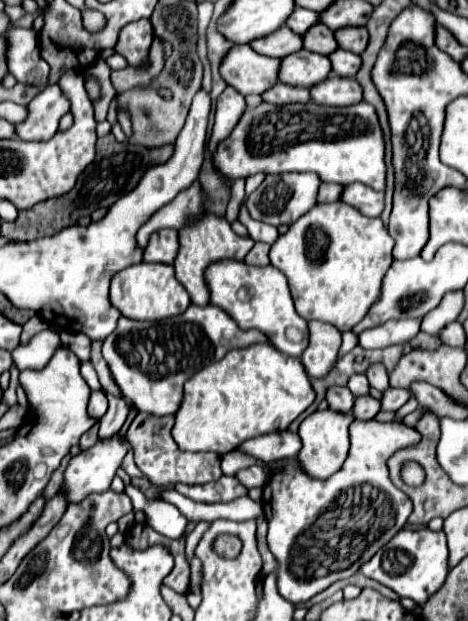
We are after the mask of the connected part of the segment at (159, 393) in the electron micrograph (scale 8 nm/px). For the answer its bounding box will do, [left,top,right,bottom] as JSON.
[102,305,268,415]

